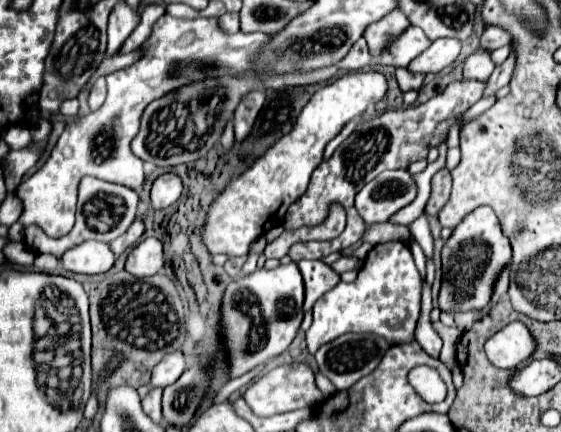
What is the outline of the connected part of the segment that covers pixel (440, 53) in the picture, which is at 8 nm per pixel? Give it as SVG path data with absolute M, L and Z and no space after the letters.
M438 38L432 42L432 46L422 52L418 58L414 58L410 62L410 70L412 72L422 72L422 74L430 74L430 72L440 72L442 68L450 66L460 54L460 40L456 38Z

